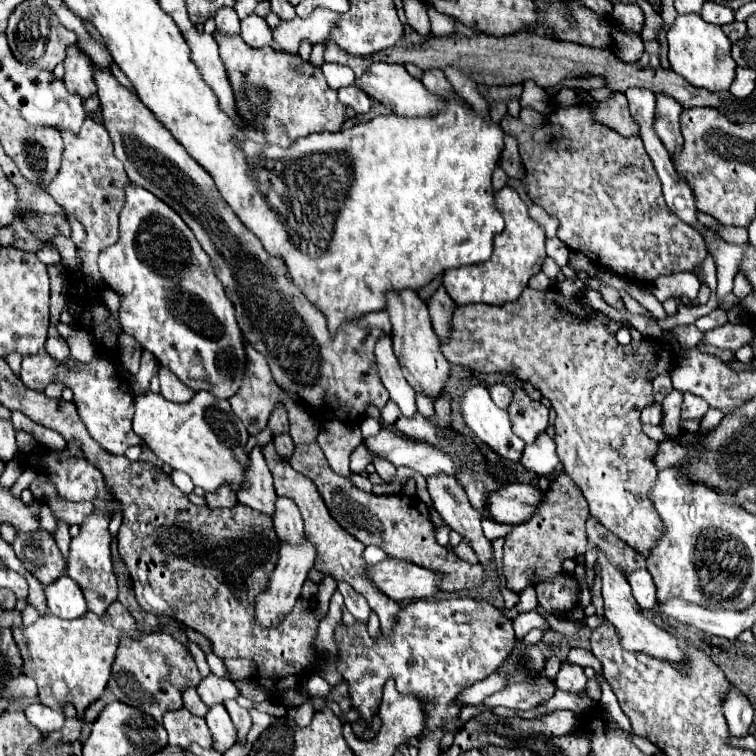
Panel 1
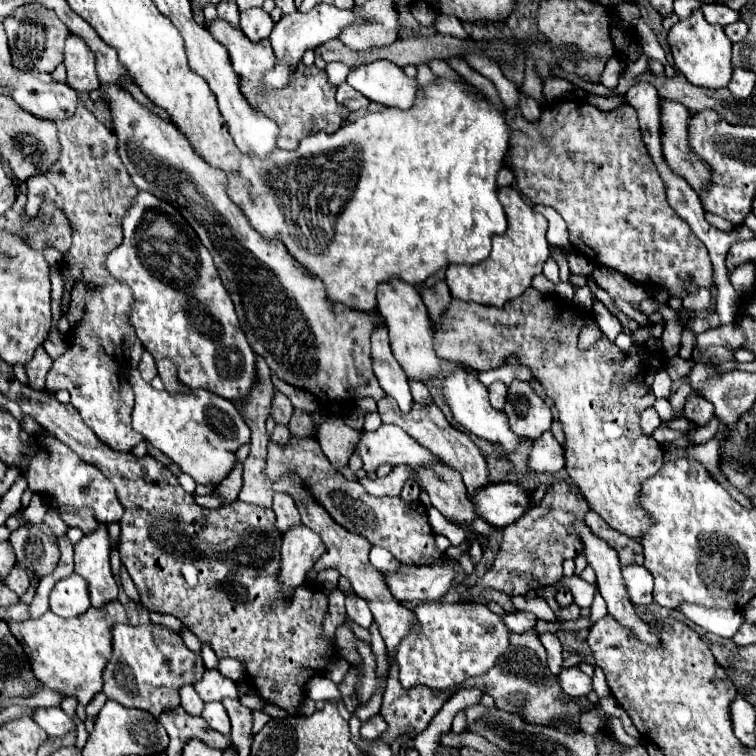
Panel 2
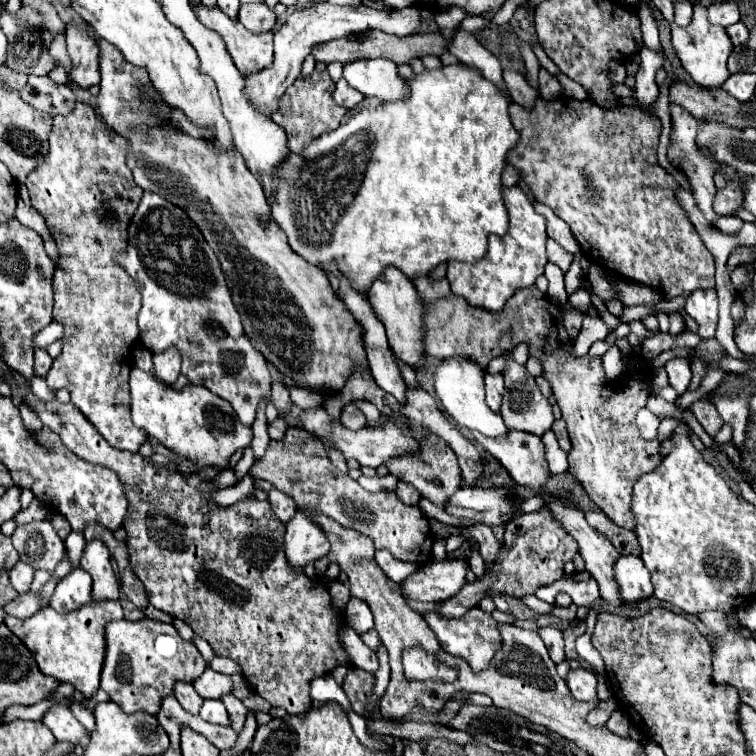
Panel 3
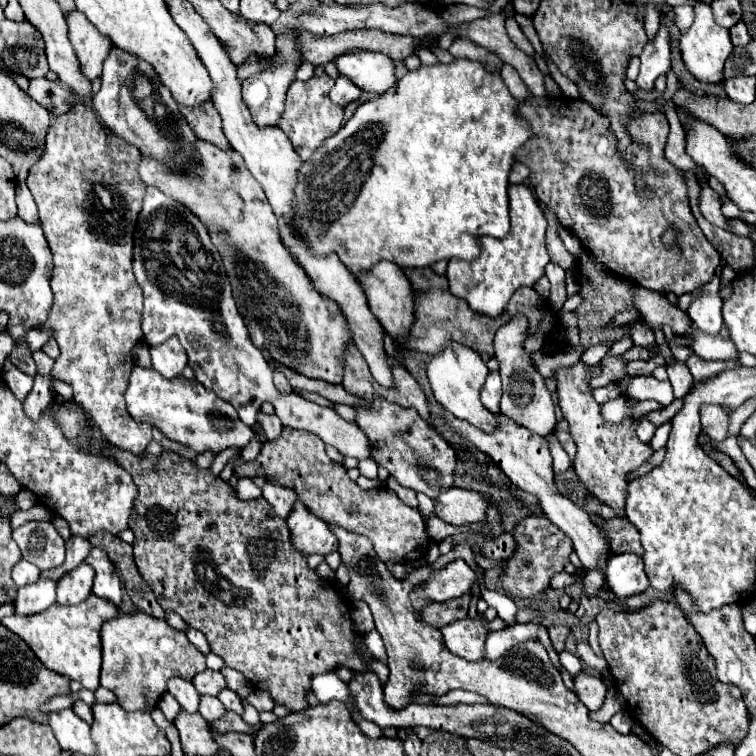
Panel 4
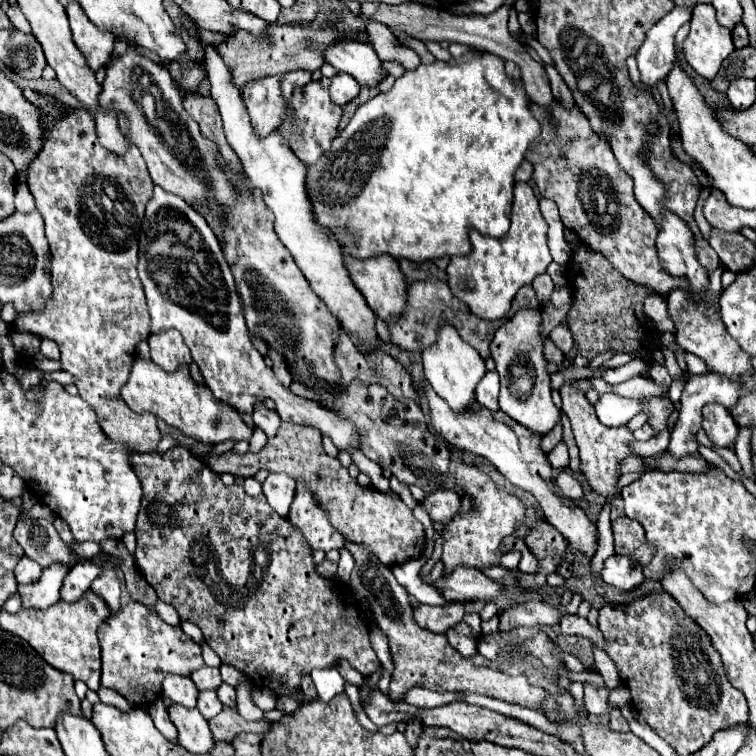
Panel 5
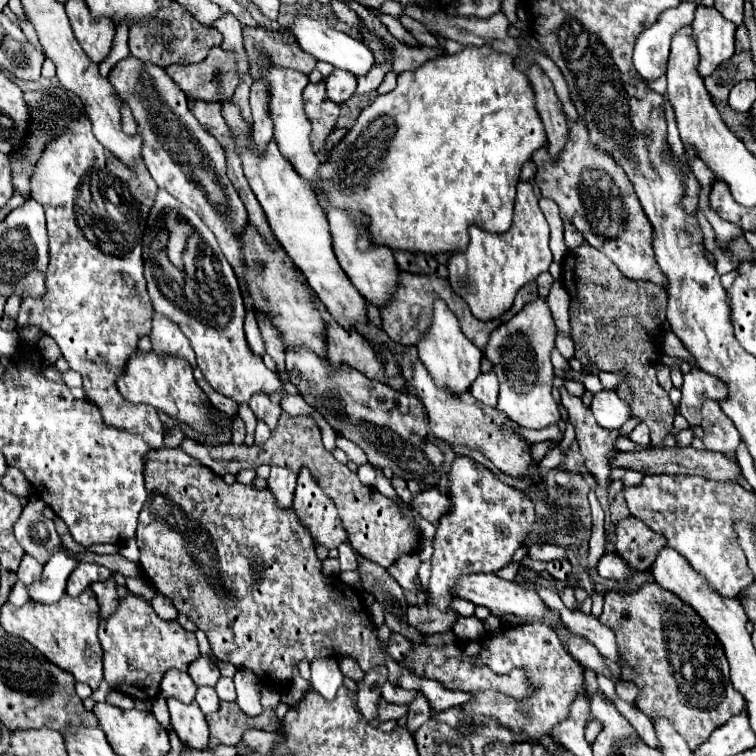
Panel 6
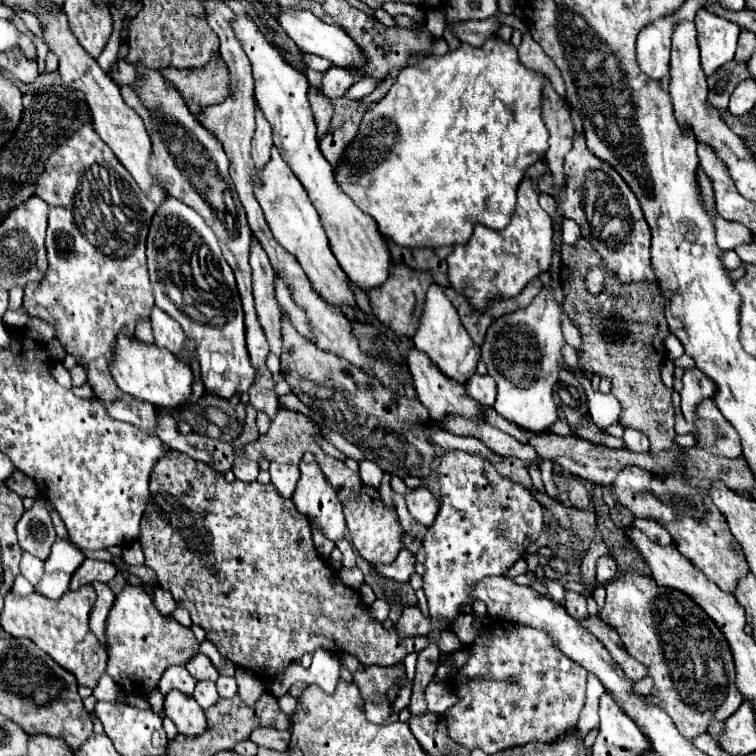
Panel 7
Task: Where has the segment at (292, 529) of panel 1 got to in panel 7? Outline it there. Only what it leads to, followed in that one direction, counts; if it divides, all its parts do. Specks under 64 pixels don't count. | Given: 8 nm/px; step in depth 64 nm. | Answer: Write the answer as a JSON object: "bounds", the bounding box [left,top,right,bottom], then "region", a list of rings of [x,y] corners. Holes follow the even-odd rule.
{"bounds":[270,462,300,498],"region":[[[270,462],[270,478],[282,498],[292,498],[292,494],[296,490],[296,482],[300,478],[300,472],[298,472],[298,466]]]}

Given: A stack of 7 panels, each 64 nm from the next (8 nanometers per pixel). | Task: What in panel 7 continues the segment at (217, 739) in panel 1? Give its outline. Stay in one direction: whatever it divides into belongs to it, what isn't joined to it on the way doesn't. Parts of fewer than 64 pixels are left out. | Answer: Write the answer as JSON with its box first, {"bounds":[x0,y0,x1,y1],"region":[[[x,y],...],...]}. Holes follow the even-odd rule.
{"bounds":[194,682,220,710],"region":[[[198,682],[196,690],[194,690],[194,698],[204,710],[208,710],[210,706],[214,706],[218,702],[220,696],[216,692],[216,684],[214,682]]]}

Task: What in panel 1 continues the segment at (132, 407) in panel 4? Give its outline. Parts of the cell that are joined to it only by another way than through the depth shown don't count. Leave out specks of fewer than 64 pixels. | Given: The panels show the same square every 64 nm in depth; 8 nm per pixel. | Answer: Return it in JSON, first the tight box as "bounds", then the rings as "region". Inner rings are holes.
{"bounds":[134,392,250,492],"region":[[[146,392],[144,396],[136,396],[136,414],[134,414],[134,432],[144,440],[144,444],[170,468],[186,472],[194,486],[200,486],[204,492],[216,492],[222,484],[228,484],[232,490],[240,490],[246,484],[246,468],[250,464],[248,454],[244,450],[248,442],[248,432],[244,424],[240,424],[240,418],[232,414],[232,408],[228,400],[216,400],[208,392],[198,392],[192,396],[192,400],[184,404],[172,404],[164,400],[160,394]]]}

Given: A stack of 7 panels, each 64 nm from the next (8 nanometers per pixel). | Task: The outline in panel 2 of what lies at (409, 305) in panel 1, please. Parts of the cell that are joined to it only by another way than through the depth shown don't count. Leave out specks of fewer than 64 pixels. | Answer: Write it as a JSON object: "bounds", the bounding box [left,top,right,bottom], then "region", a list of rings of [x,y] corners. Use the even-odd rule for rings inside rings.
{"bounds":[378,280,440,384],"region":[[[400,280],[380,284],[380,288],[378,288],[378,312],[386,320],[394,358],[400,362],[408,380],[428,384],[432,378],[436,378],[440,374],[440,358],[436,356],[434,346],[432,346],[434,330],[432,330],[432,322],[430,322],[426,306],[420,298],[418,288],[414,288],[410,284],[406,286]]]}

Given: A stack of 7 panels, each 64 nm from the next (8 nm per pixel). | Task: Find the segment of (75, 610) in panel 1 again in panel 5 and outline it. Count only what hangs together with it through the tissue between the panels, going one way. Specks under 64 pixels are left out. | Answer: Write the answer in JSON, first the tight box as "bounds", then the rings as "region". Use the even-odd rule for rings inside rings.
{"bounds":[60,562,100,602],"region":[[[78,562],[68,570],[60,588],[60,598],[64,602],[78,602],[90,590],[92,580],[96,580],[98,576],[100,576],[100,568],[96,564]]]}

